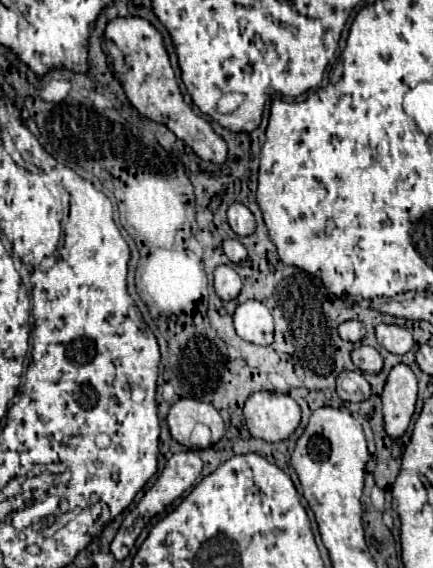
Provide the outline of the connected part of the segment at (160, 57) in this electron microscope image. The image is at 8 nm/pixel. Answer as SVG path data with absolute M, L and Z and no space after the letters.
M126 16L126 18L114 18L106 24L104 38L112 40L118 50L124 54L126 64L130 66L130 72L120 76L120 84L126 92L126 98L130 104L146 118L168 126L180 140L184 140L202 160L214 162L214 164L224 164L226 162L226 142L212 130L212 126L204 120L198 118L192 108L184 102L180 88L174 78L174 70L170 66L166 48L162 44L160 32L144 18L136 16Z

